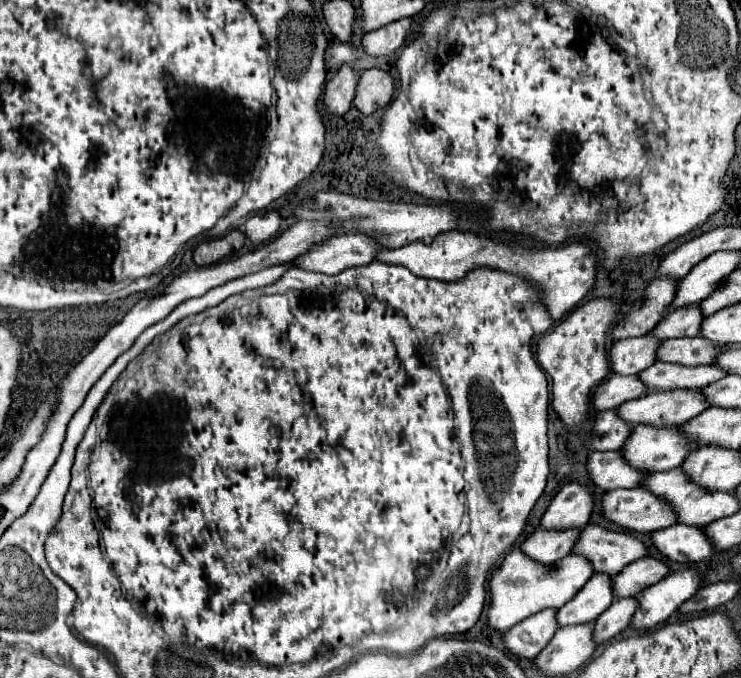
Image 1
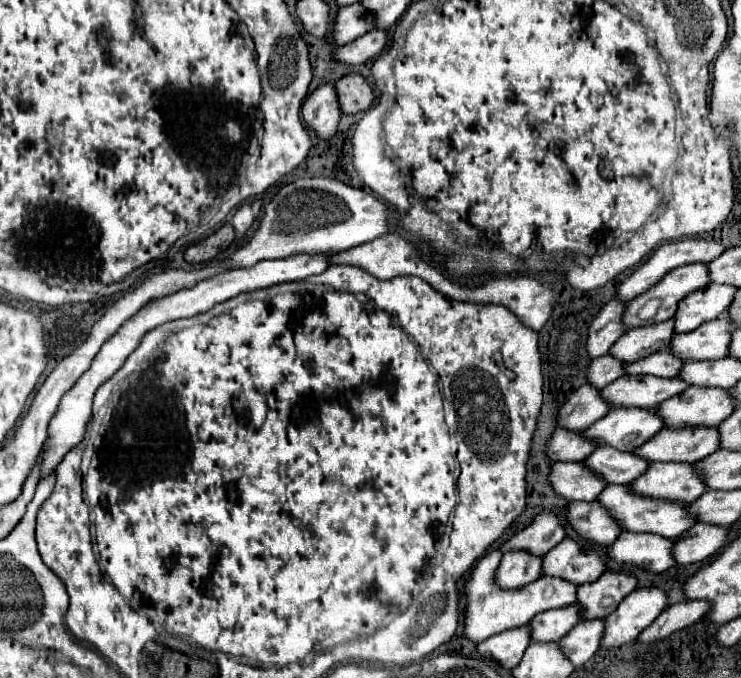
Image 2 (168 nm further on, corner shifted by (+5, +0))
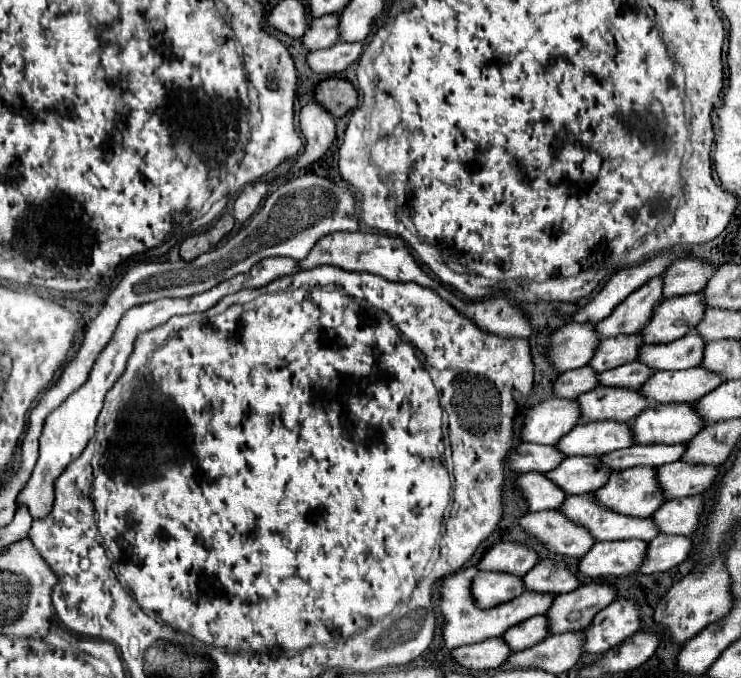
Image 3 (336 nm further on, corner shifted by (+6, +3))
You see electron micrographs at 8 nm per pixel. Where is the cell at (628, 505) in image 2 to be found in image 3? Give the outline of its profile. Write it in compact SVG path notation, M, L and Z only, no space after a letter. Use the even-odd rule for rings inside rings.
M591 494L583 496L567 496L559 508L569 520L583 526L595 542L605 540L653 540L657 536L655 522L651 518L629 518L617 512L611 512L599 504L595 504Z

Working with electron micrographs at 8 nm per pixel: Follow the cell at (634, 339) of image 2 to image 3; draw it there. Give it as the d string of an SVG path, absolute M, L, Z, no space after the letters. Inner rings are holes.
M629 334L629 336L615 336L601 340L595 348L593 358L589 360L589 366L595 372L613 370L621 364L633 362L637 358L637 352L641 348L641 336Z

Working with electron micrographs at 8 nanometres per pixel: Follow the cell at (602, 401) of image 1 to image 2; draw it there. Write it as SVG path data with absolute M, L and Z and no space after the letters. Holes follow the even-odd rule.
M588 383L578 387L560 409L558 425L570 431L586 431L586 427L602 419L610 409L602 403L602 399L598 399L598 391L600 389Z

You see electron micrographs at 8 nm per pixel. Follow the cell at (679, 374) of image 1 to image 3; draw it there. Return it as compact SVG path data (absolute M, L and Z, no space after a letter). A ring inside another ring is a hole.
M597 386L593 392L585 392L577 398L581 418L589 422L633 422L633 418L647 408L647 400L637 390L603 388Z

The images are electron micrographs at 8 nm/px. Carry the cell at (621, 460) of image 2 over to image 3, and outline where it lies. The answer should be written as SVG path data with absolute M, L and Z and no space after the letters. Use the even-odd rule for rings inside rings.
M577 456L565 458L557 468L545 474L553 484L557 484L563 492L571 494L589 494L605 480L609 480L609 470L595 456Z

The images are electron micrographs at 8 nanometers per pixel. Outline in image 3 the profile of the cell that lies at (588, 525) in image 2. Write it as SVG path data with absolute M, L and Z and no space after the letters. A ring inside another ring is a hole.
M559 510L529 512L519 520L521 528L557 556L581 558L595 544L585 528L567 520Z

